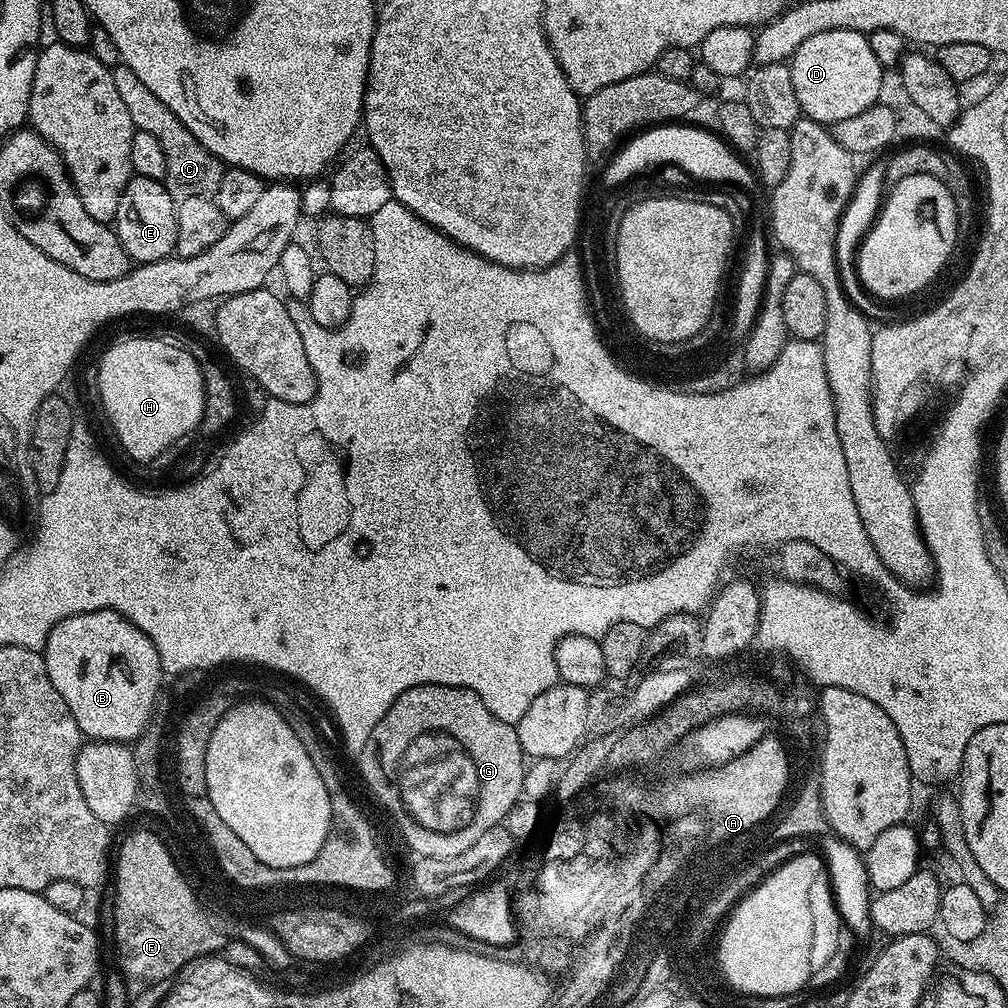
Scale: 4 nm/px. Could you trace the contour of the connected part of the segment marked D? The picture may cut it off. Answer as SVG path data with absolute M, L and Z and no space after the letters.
M826 30L806 38L790 57L794 94L798 94L801 113L807 119L831 126L844 118L861 114L876 104L885 69L870 51L867 35L854 30Z

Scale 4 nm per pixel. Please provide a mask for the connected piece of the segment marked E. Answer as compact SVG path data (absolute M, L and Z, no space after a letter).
M133 175L126 190L122 190L122 202L118 202L118 214L114 221L114 231L126 254L137 265L165 260L176 250L178 238L177 201L173 200L161 181Z

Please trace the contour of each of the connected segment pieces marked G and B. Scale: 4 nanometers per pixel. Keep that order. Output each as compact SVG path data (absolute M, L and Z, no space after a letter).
M423 684L422 686L414 686L410 690L406 690L396 699L394 704L396 708L391 708L388 712L388 717L382 718L380 728L376 728L376 733L372 735L372 741L366 742L368 752L364 752L364 772L368 772L368 780L372 780L372 787L369 789L375 789L376 792L380 792L380 796L384 796L384 800L388 800L388 808L392 808L390 812L396 812L396 817L398 817L398 820L394 823L395 827L400 829L401 834L404 835L405 842L416 851L415 855L417 857L429 856L430 858L454 858L454 854L462 854L462 850L474 846L474 842L478 842L478 838L482 838L482 834L486 834L486 830L503 825L506 814L520 799L522 799L522 782L524 781L526 757L522 750L522 746L518 742L518 734L513 725L502 722L498 718L494 718L494 714L490 714L488 707L480 701L480 695L476 692L472 692L468 688L455 688L454 686L442 686L441 684Z
M99 608L59 620L42 649L46 674L89 741L134 742L148 727L160 692L160 654L154 642L120 612Z

